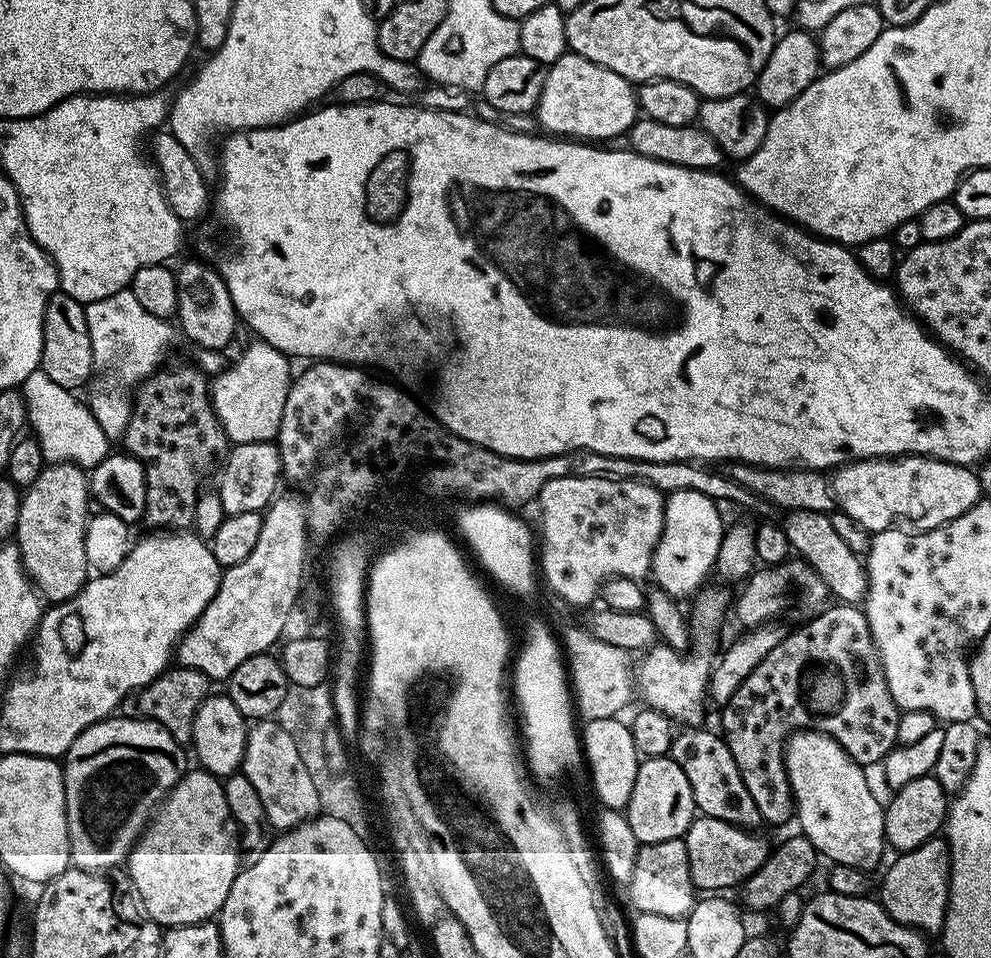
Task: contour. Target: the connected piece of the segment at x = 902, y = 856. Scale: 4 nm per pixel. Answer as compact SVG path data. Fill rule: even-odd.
M947 839L927 840L922 846L899 853L895 858L888 869L883 869L884 881L878 893L880 904L894 922L925 934L939 933L948 913L948 884L952 880L952 855L948 852Z

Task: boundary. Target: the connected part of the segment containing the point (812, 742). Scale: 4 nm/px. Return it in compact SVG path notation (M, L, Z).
M811 730L788 737L784 765L792 783L795 823L800 823L799 831L816 847L817 853L832 864L879 869L880 859L886 853L885 807L870 794L862 765L850 758L834 738Z

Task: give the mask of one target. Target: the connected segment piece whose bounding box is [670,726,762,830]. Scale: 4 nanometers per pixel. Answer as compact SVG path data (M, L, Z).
M688 726L685 729L685 732L677 731L673 735L670 755L678 766L682 766L682 774L686 774L686 779L690 781L697 813L745 830L759 829L756 827L761 827L762 821L758 806L754 806L754 798L750 798L746 782L742 782L742 774L738 774L734 754L730 754L723 735L719 731L707 732L704 726Z

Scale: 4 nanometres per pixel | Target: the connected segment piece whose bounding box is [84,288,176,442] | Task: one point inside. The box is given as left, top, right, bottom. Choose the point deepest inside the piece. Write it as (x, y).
(127, 343)

